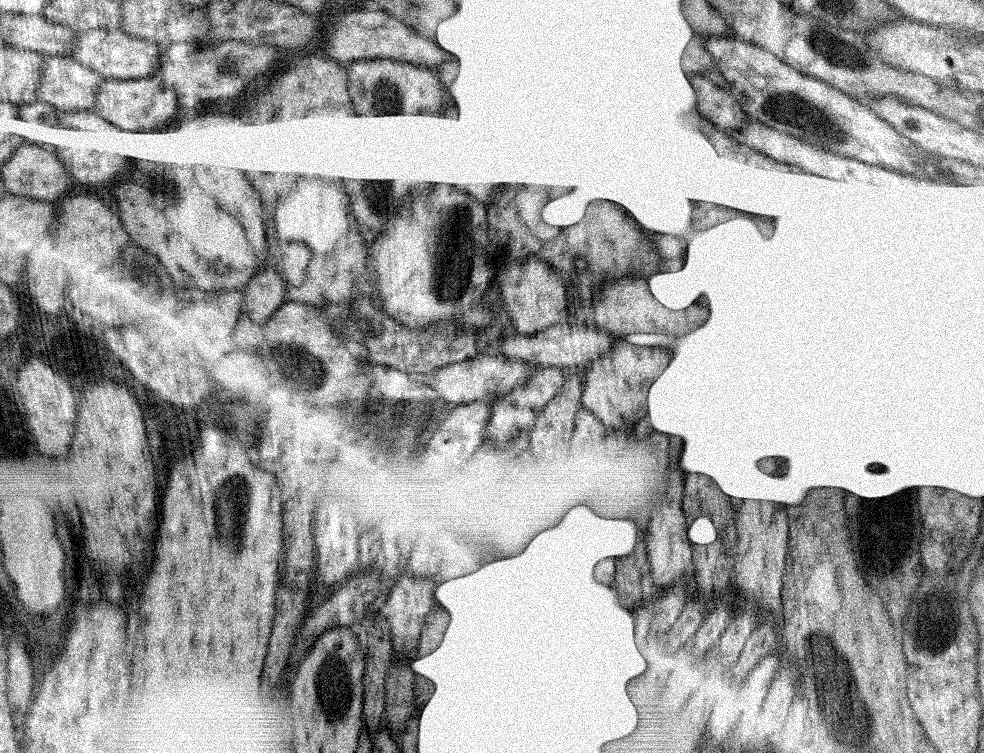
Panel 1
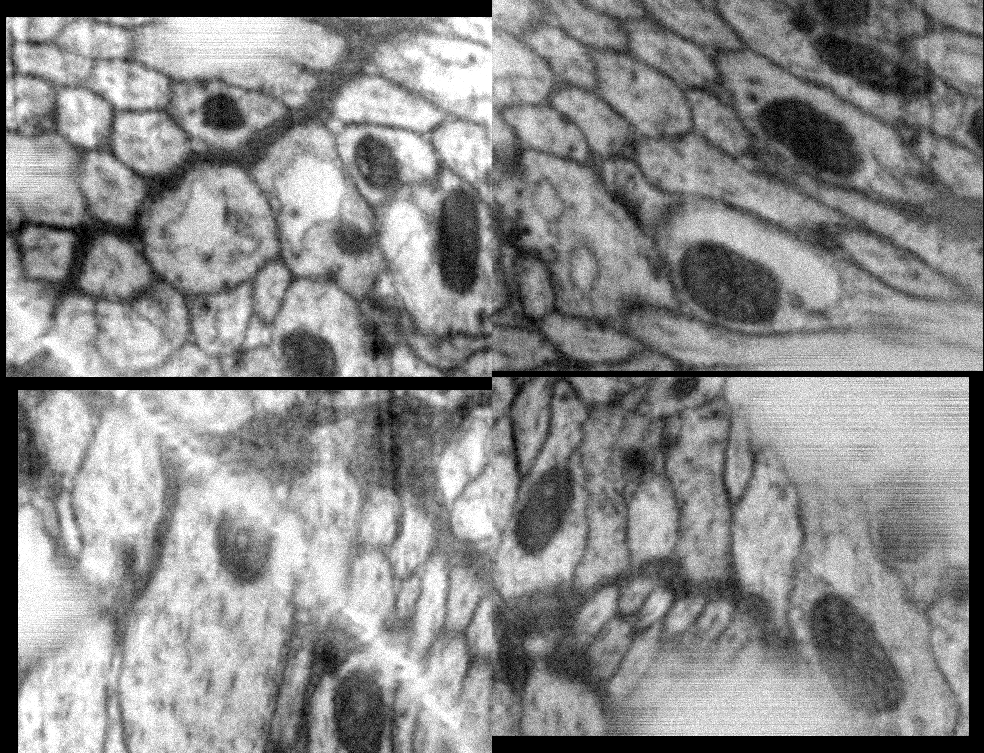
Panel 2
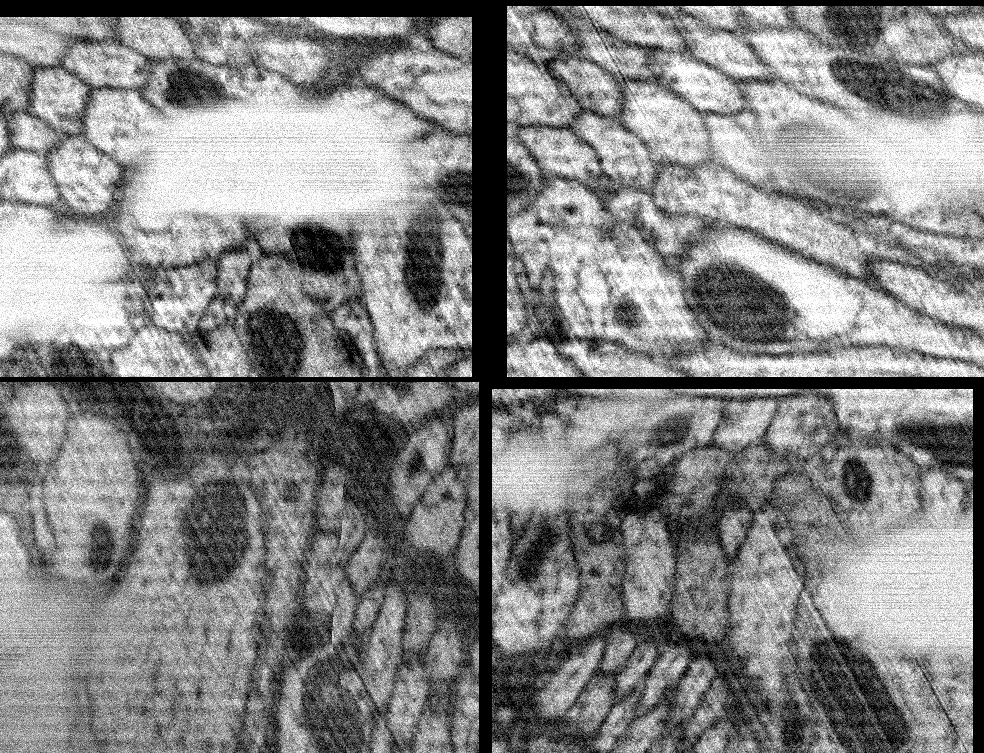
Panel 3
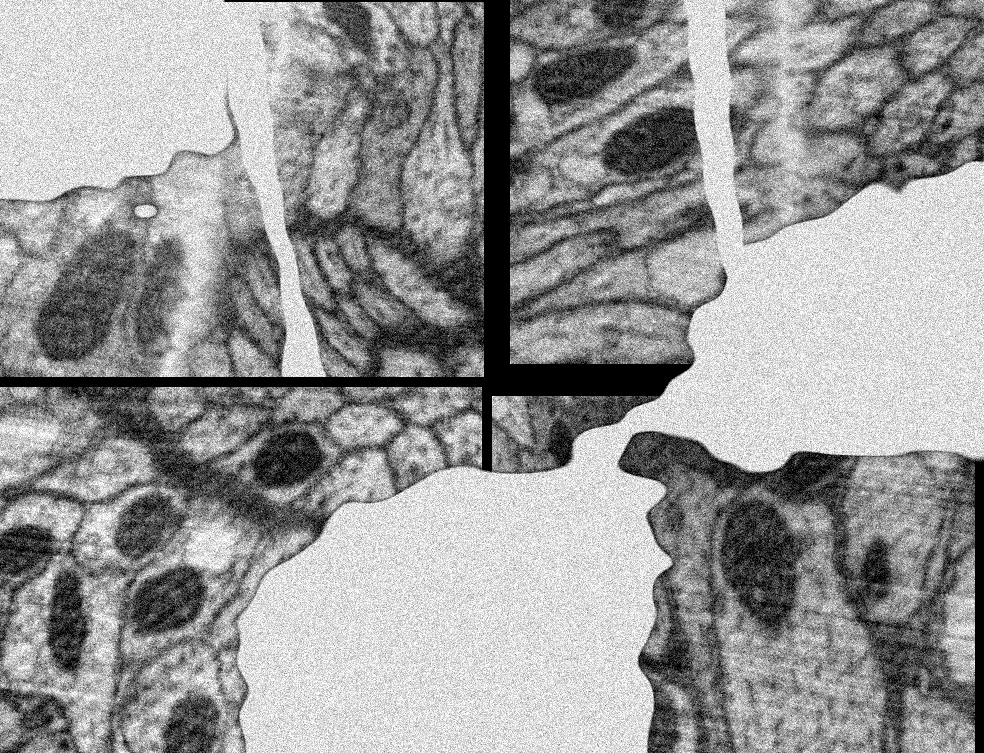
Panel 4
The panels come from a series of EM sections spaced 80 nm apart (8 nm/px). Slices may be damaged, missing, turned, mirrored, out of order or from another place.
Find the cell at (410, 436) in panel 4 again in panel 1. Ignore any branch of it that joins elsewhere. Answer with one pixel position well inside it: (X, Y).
(70, 89)

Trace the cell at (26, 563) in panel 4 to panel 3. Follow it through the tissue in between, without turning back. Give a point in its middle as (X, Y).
(463, 176)

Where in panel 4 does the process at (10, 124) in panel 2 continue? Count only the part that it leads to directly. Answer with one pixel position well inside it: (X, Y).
(471, 442)

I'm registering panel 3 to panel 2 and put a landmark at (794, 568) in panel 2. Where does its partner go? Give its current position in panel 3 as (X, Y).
(793, 606)

